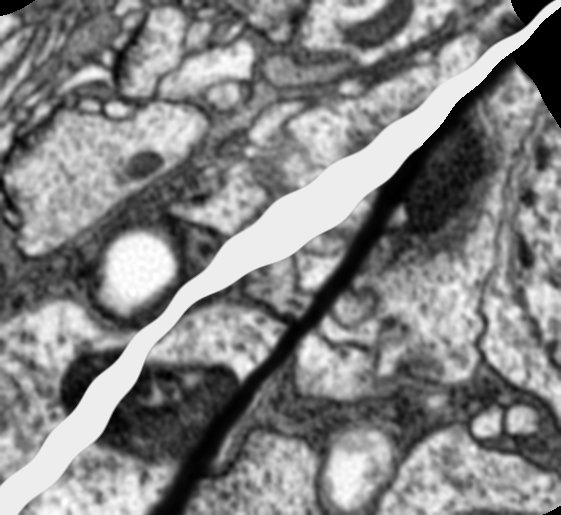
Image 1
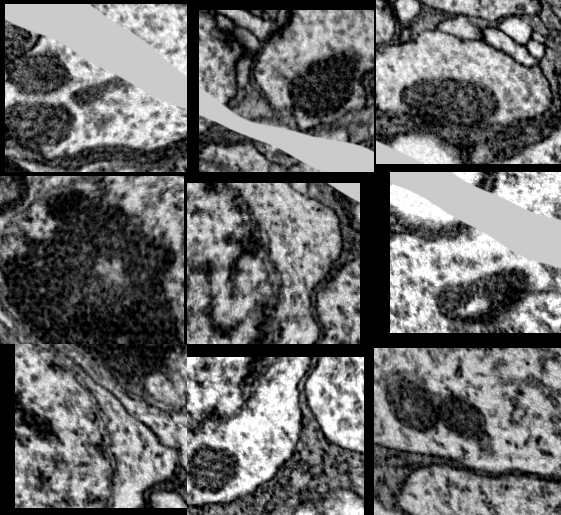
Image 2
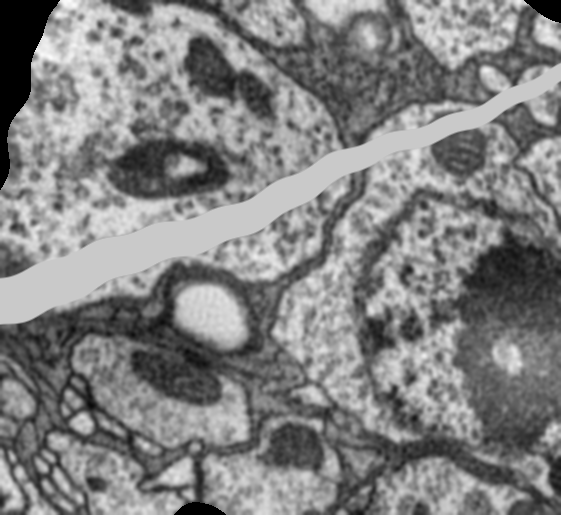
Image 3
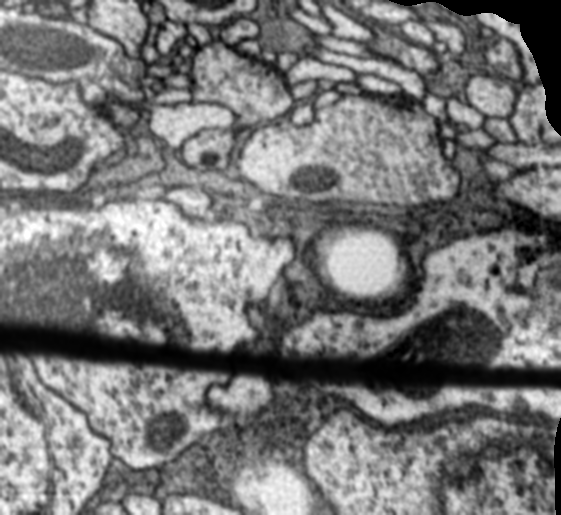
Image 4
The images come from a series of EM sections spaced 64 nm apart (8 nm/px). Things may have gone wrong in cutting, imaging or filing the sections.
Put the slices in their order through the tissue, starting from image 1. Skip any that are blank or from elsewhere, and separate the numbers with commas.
1, 4, 3, 2

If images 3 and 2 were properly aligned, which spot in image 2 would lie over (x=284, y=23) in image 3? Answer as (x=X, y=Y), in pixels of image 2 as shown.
(x=413, y=490)

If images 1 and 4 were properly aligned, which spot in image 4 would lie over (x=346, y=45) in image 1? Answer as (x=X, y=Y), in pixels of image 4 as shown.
(x=76, y=161)

